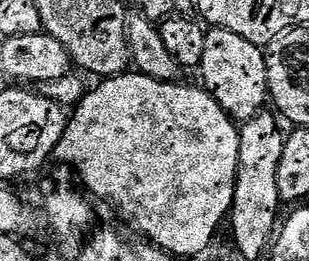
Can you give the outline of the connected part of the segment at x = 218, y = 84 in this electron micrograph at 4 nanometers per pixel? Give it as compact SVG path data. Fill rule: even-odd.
M218 28L207 30L205 40L205 56L197 68L203 73L202 89L221 104L221 108L236 123L242 124L250 118L264 113L268 105L269 80L267 79L267 56L260 47L255 46L245 36L237 36L237 32L229 32Z

